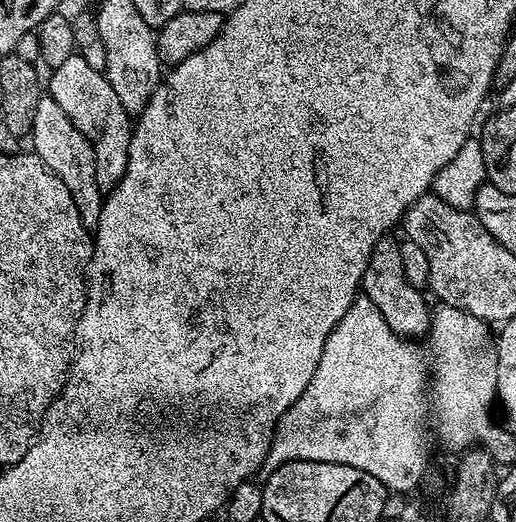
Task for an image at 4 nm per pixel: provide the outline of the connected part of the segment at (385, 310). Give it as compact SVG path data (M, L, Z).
M385 235L376 244L374 251L370 251L370 263L366 263L360 289L363 296L368 297L371 303L374 303L374 307L378 307L378 311L386 319L392 331L400 336L414 339L416 335L423 336L427 332L431 324L431 312L422 297L423 292L414 288L406 279L400 244L391 237Z

